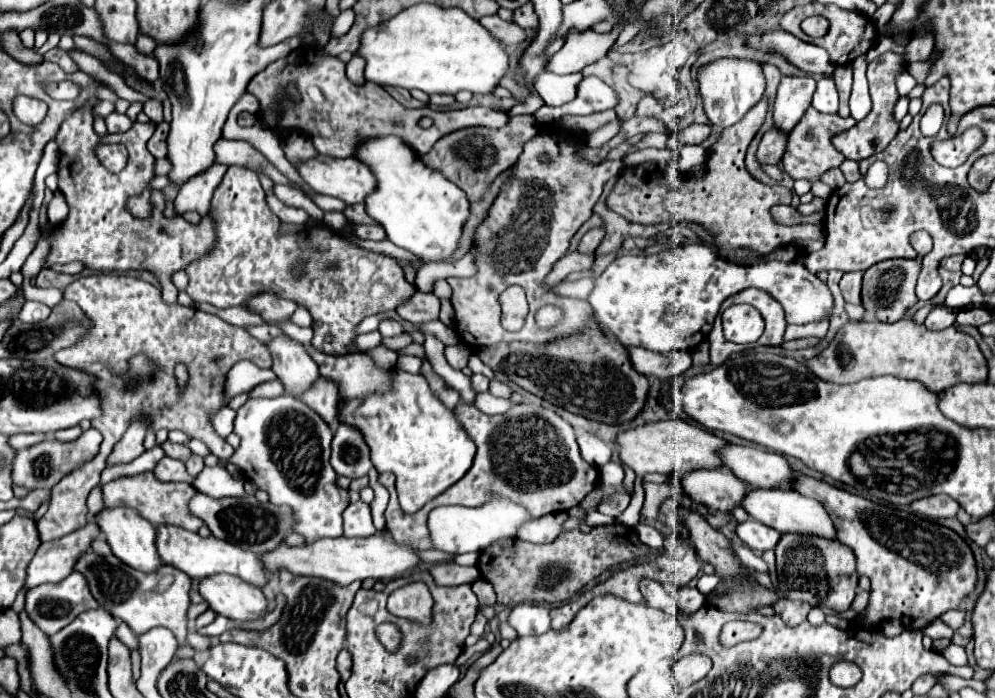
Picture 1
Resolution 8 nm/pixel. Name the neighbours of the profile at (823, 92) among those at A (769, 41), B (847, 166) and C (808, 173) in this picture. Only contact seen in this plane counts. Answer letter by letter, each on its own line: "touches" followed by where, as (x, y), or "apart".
A: touches (824, 74)
B: apart
C: touches (822, 112)

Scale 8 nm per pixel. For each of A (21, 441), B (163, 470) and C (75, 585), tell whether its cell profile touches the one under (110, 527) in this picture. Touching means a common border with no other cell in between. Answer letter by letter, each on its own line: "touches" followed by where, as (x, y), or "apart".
A: apart
B: apart
C: apart

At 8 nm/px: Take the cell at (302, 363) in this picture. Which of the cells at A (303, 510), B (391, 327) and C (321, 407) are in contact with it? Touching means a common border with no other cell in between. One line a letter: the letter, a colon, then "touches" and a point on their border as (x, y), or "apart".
A: touches (291, 396)
B: apart
C: touches (309, 388)

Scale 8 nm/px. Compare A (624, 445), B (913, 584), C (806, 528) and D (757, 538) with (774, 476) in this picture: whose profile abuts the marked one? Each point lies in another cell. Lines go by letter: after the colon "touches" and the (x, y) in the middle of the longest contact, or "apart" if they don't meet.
A: touches (720, 455)
B: touches (794, 481)
C: touches (773, 488)
D: apart

